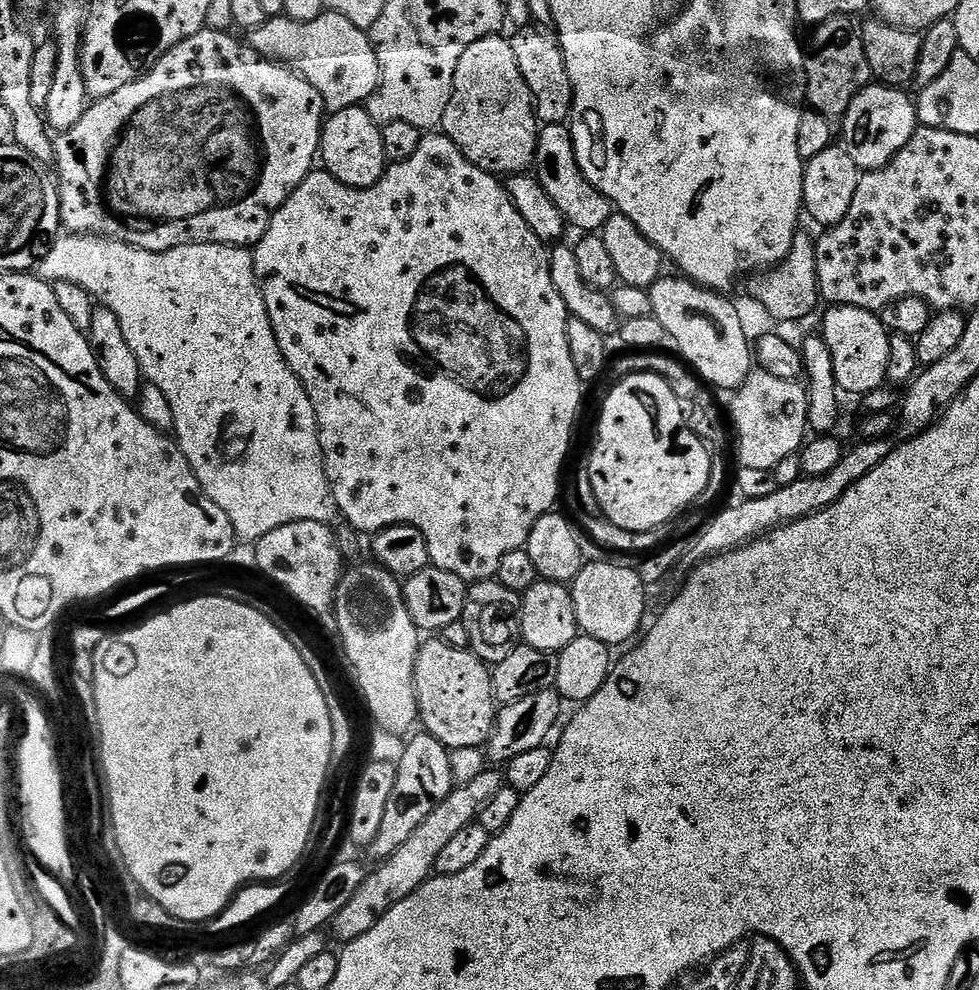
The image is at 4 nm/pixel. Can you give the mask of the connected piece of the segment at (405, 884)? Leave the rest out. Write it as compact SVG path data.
M482 771L476 778L465 784L456 784L452 792L438 806L434 806L430 818L410 834L410 839L402 842L394 854L390 854L386 859L379 861L375 865L376 872L369 871L365 880L358 890L350 897L350 902L338 911L334 919L336 926L336 936L340 942L357 940L366 934L366 930L374 930L374 926L388 913L398 902L410 898L410 894L418 891L425 882L435 873L438 854L442 854L448 843L462 830L472 827L477 823L484 809L498 794L498 790L505 787L505 777L499 771Z

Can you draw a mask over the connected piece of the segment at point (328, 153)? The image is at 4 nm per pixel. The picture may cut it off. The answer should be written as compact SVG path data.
M357 106L331 113L320 132L320 155L323 167L347 188L372 188L384 176L386 161L382 150L381 125L376 124L367 107Z

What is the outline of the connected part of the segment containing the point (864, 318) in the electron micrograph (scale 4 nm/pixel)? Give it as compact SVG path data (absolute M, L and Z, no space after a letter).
M832 306L824 316L822 339L829 347L834 378L841 393L863 398L885 387L892 336L875 311L854 306Z

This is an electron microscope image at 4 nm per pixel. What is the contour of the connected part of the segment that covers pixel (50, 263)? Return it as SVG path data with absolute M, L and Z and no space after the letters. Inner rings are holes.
M68 234L57 239L45 251L44 259L38 265L38 275L41 280L49 282L65 280L82 286L103 307L109 308L114 318L118 318L126 343L129 344L130 350L134 350L134 358L138 358L141 377L153 389L161 391L170 404L174 439L179 444L182 454L190 462L202 490L213 502L222 506L226 518L230 518L234 530L244 542L255 542L270 530L283 524L292 524L295 520L313 520L319 524L328 524L332 512L334 513L332 490L328 487L328 474L324 471L324 451L320 448L320 428L316 424L314 406L304 392L302 382L294 374L294 370L290 370L286 358L280 353L278 338L274 334L274 326L270 322L270 314L262 298L252 257L253 253L249 249L235 248L229 244L183 244L161 254L144 252L116 238Z

